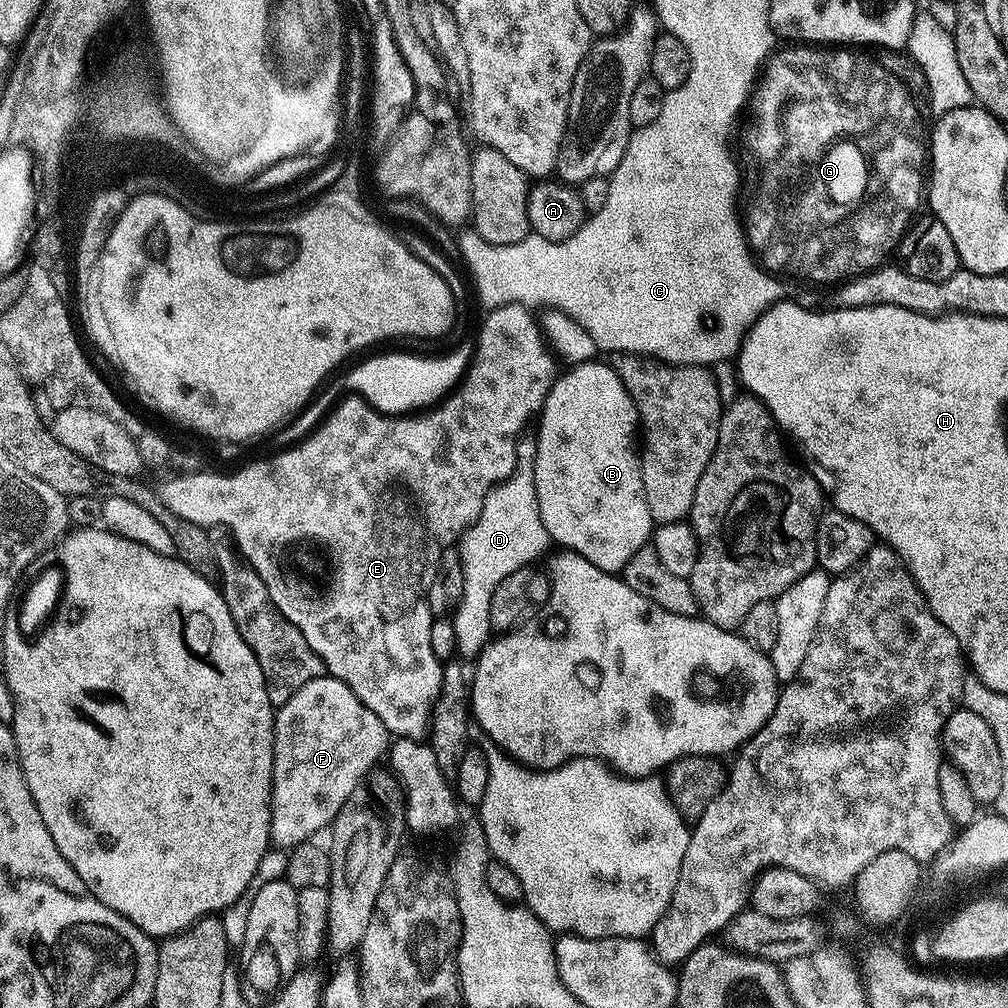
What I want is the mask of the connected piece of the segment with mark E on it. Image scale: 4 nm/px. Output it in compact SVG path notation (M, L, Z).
M504 304L501 308L491 309L480 328L480 337L475 337L475 352L463 379L451 394L419 414L381 415L364 399L350 398L354 400L342 401L329 414L328 421L309 440L301 442L300 448L288 448L269 460L248 464L229 476L207 470L176 474L172 476L176 484L165 479L158 488L160 501L174 510L178 518L186 518L186 522L194 522L209 530L215 530L221 524L232 535L231 543L240 549L248 567L255 570L258 578L262 578L274 607L302 632L302 638L306 638L306 642L310 642L310 650L314 650L314 654L322 660L327 675L346 682L346 686L354 690L356 697L370 710L374 710L378 718L382 718L386 730L396 738L425 739L428 722L432 719L432 704L440 693L444 670L442 661L435 656L434 649L430 646L434 613L428 605L428 591L434 582L434 574L438 570L442 554L447 548L453 547L464 535L464 531L475 522L492 488L503 483L516 471L516 446L522 436L520 431L531 420L533 423L534 417L544 408L552 383L558 375L557 357L541 325L539 328L535 318L528 312L531 311L523 304Z

